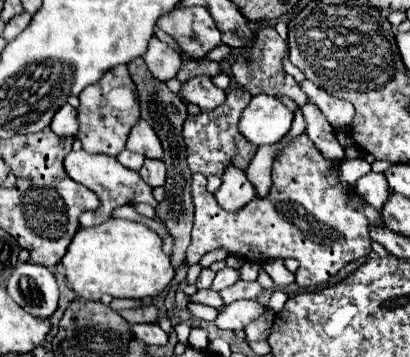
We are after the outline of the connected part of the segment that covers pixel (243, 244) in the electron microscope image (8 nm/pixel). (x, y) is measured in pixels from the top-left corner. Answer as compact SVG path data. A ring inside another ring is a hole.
M301 134L275 158L269 194L255 198L233 214L215 202L215 194L207 190L205 176L193 174L191 192L195 204L195 226L185 260L197 264L201 256L217 248L259 264L275 258L295 258L301 264L295 272L295 282L299 286L325 284L345 264L363 258L367 250L371 252L369 226L375 220L381 220L381 214L367 206L353 188L339 182L337 168L337 160L323 160L315 144Z

